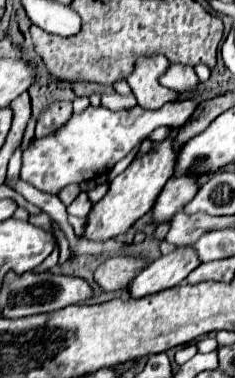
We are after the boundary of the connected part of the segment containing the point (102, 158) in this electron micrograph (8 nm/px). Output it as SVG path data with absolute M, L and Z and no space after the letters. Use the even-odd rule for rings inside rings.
M192 100L169 102L158 110L144 110L133 107L125 111L111 111L105 107L89 105L83 113L71 115L71 119L51 135L35 139L29 149L23 151L21 179L31 183L43 193L57 195L65 185L93 181L95 175L103 175L123 159L139 141L147 139L149 133L161 126L179 127L192 115L196 103Z

